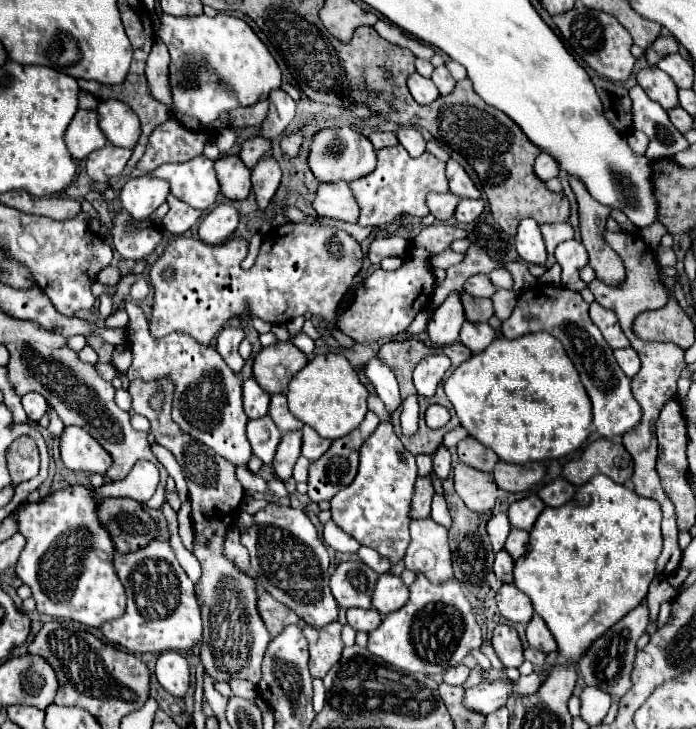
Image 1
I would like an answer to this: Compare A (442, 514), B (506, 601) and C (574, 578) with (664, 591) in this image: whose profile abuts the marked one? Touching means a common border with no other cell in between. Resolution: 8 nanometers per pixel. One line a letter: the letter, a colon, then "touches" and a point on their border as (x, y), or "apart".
A: apart
B: apart
C: touches (648, 587)

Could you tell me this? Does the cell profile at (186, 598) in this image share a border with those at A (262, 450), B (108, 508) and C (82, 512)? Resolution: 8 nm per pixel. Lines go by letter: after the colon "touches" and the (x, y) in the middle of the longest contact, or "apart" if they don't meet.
A: apart
B: touches (138, 549)
C: touches (124, 590)

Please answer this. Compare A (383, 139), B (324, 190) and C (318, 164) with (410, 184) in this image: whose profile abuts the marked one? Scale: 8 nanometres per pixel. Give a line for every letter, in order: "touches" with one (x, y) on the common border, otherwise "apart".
A: touches (387, 146)
B: touches (356, 200)
C: touches (370, 173)

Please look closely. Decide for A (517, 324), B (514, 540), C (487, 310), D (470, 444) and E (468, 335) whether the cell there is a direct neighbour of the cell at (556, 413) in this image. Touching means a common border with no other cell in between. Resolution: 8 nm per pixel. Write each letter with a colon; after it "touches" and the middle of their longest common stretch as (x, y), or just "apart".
A: touches (569, 359)
B: apart
C: apart
D: touches (485, 445)
E: touches (485, 348)

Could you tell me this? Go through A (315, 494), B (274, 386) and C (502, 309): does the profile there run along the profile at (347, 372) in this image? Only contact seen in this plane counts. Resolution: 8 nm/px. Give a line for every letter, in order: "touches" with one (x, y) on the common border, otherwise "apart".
A: touches (352, 429)
B: touches (293, 375)
C: apart

